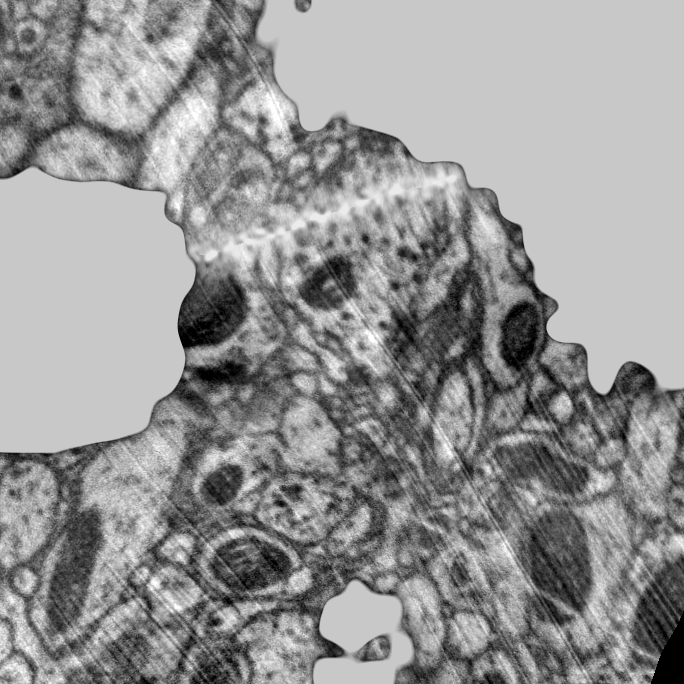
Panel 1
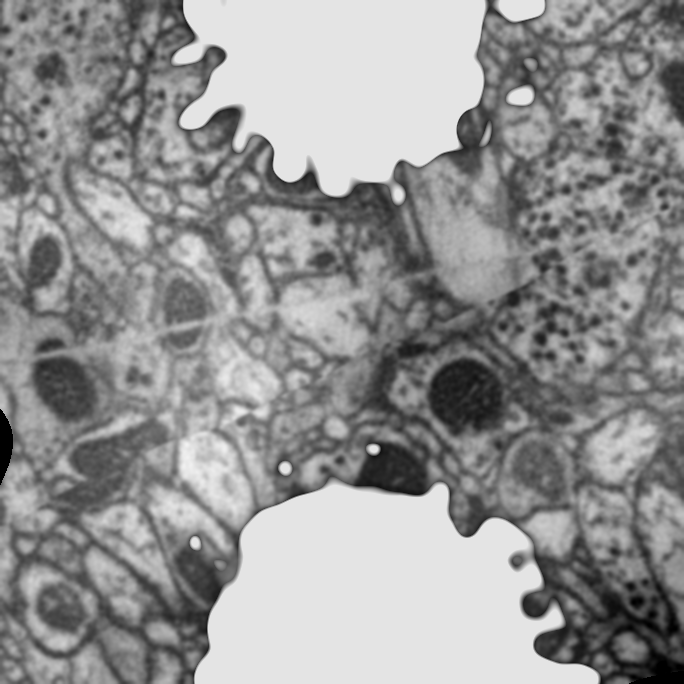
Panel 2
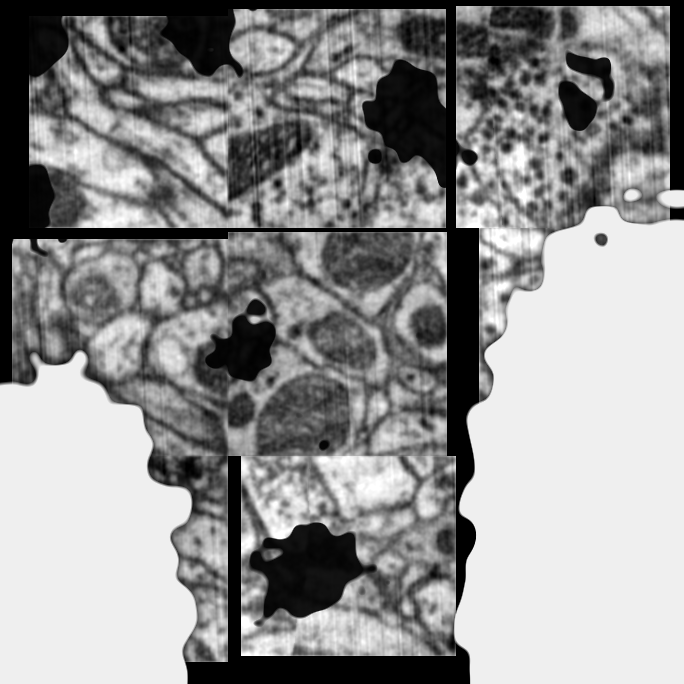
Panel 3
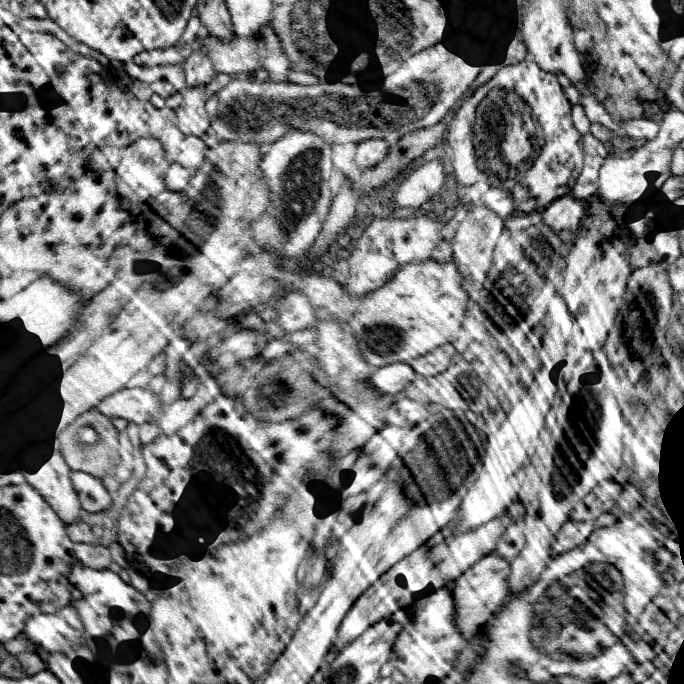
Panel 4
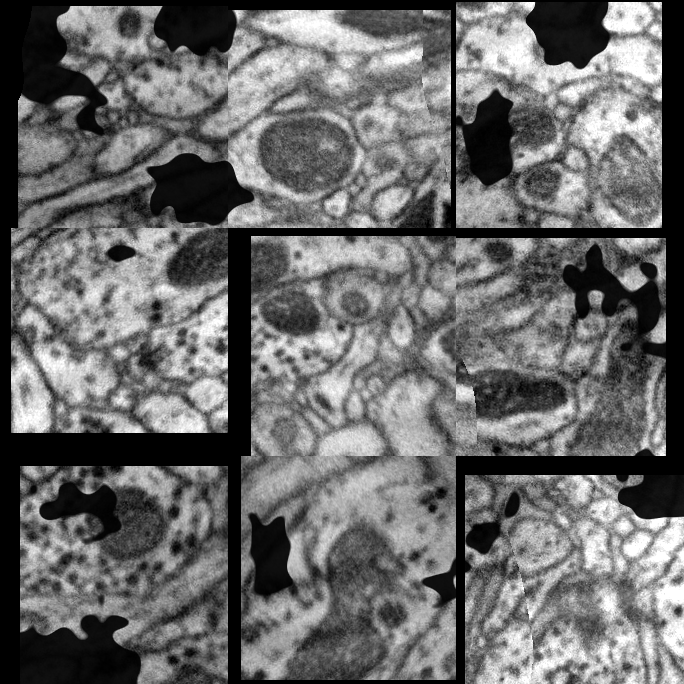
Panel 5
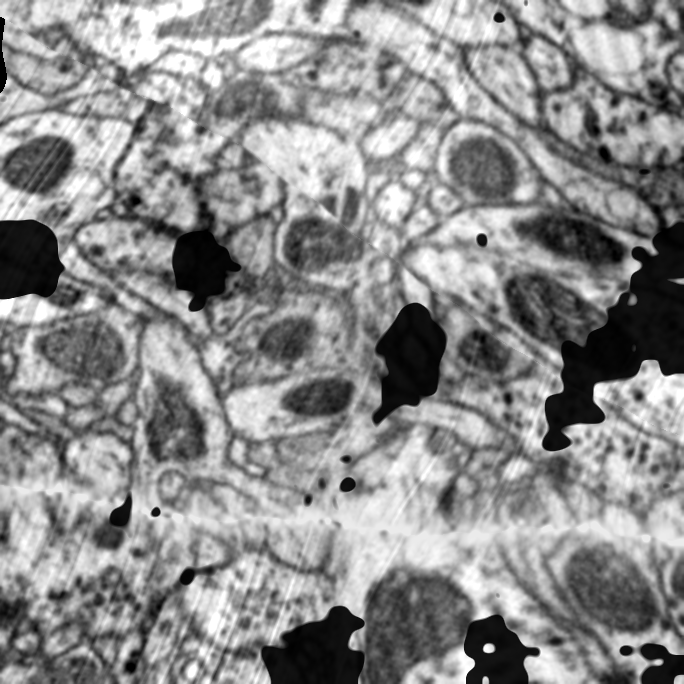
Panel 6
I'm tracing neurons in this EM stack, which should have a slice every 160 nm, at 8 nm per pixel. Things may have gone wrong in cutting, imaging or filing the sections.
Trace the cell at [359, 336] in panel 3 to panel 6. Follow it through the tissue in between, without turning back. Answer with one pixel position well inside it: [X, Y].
[180, 424]

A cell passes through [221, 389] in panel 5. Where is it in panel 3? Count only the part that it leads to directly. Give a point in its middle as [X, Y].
[162, 290]

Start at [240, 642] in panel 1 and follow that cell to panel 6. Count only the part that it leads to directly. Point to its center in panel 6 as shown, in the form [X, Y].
[173, 144]

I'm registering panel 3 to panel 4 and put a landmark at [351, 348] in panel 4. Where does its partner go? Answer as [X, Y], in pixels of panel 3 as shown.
[402, 501]

